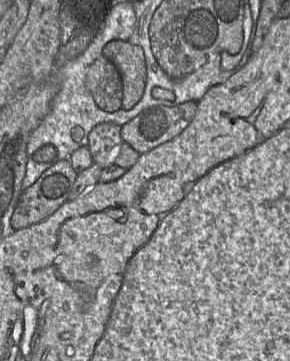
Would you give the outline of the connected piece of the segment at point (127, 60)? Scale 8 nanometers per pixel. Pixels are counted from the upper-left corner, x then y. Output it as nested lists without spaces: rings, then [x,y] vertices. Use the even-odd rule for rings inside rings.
[[[114,39],[104,46],[102,54],[120,73],[122,108],[131,109],[142,98],[146,85],[146,61],[142,47],[128,40]]]

